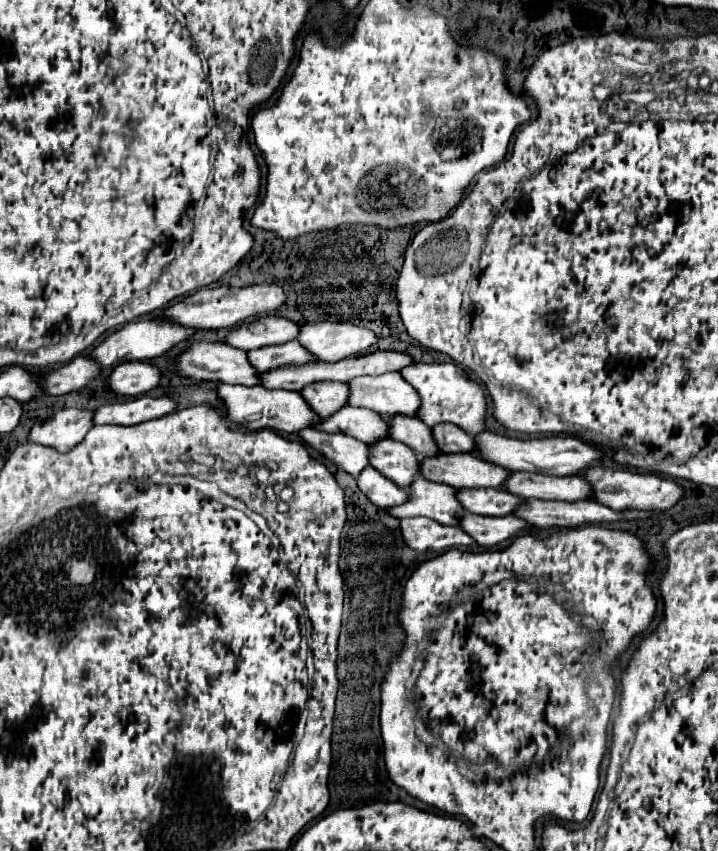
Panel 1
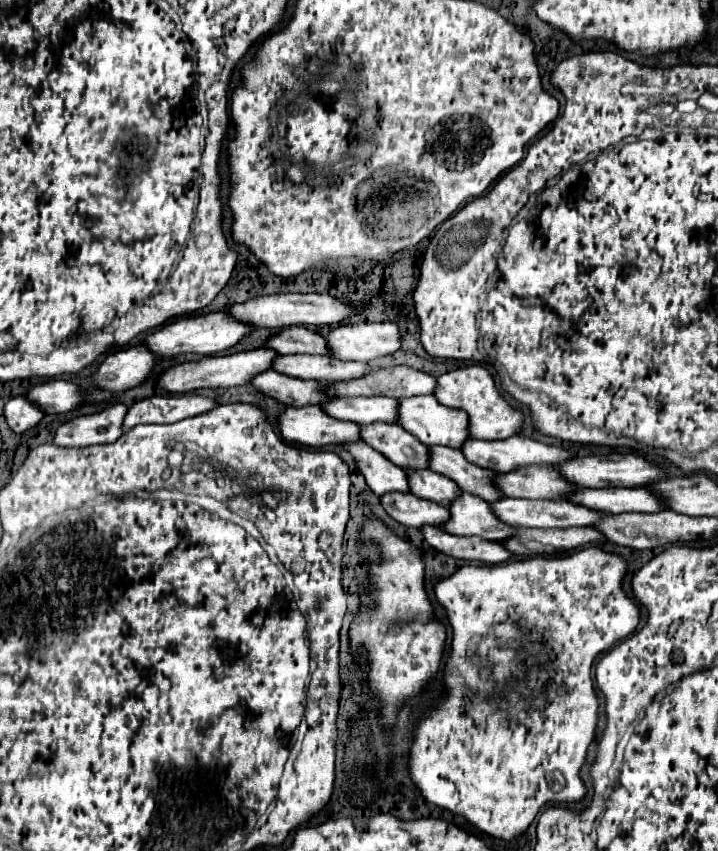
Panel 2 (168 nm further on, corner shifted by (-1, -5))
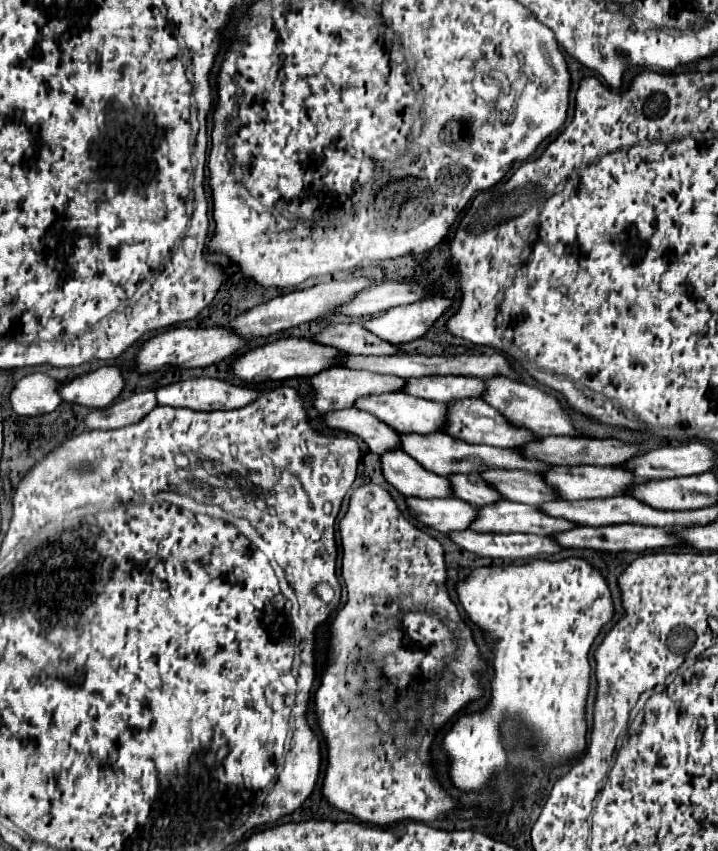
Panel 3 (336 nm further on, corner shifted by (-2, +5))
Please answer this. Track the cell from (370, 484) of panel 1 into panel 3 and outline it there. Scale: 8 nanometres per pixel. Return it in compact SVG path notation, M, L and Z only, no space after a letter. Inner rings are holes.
M409 497L407 505L415 519L445 535L451 531L469 529L471 523L477 519L477 509L467 501L461 501L459 497L451 497L451 499Z

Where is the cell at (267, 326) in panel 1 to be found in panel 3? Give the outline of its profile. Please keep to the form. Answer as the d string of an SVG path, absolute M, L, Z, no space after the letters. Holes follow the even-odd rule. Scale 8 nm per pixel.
M359 323L329 325L315 337L315 341L343 349L347 355L397 355L401 353L397 345L389 345L381 341L377 335L369 333Z

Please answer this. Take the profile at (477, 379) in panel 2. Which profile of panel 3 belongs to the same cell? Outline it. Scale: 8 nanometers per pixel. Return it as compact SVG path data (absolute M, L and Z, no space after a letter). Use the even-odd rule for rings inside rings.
M493 377L493 379L487 379L485 381L487 385L487 391L485 391L485 401L489 405L493 405L497 411L501 411L513 425L519 425L519 427L525 427L529 431L533 431L535 435L541 435L541 437L547 437L547 435L581 435L575 425L573 425L573 419L561 411L561 403L557 401L557 397L537 389L537 387L531 387L531 385L525 385L525 383L515 383L511 379L505 379L505 377Z

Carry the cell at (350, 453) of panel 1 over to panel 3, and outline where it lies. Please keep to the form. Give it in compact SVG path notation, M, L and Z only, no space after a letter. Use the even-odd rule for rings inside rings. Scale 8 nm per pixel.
M389 451L381 455L385 479L405 497L445 499L453 497L451 481L421 467L405 451Z

